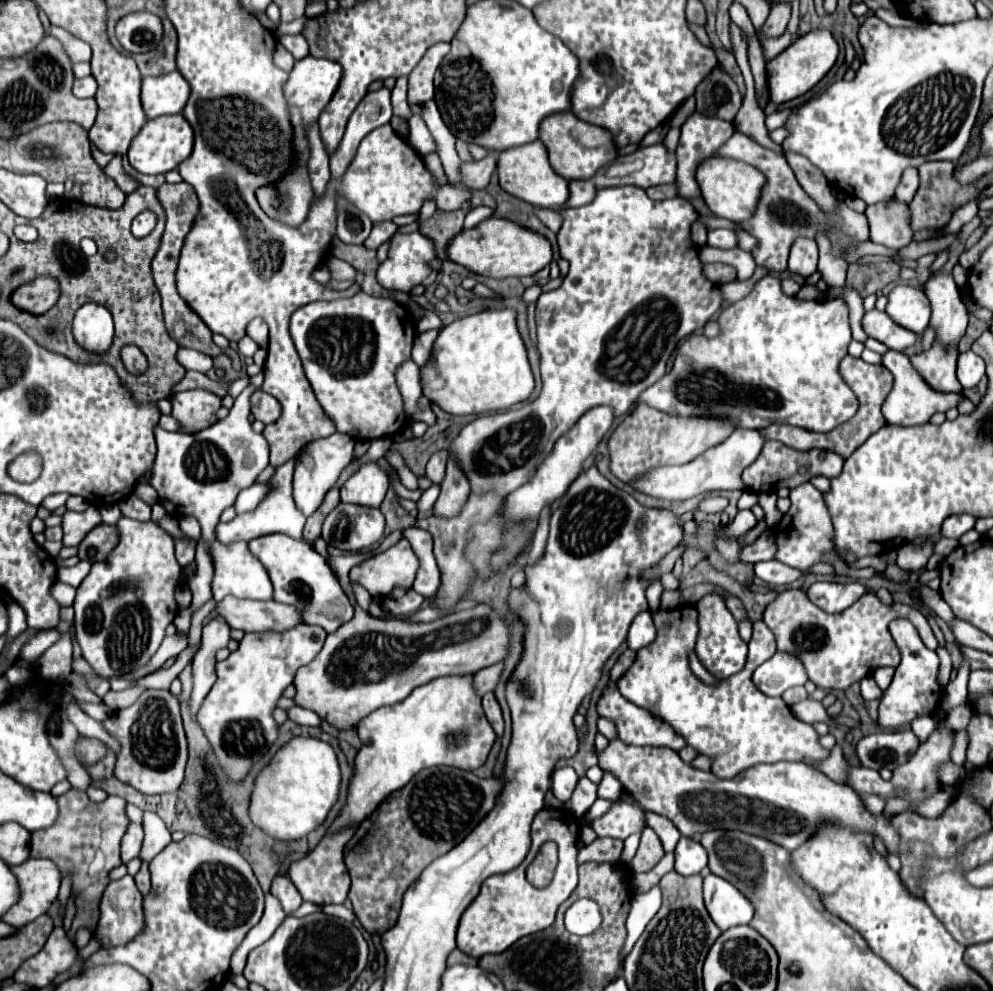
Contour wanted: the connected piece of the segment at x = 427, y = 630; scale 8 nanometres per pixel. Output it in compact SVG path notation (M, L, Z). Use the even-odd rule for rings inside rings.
M489 604L453 612L427 624L411 624L399 618L379 620L355 606L355 618L329 634L313 662L295 674L295 704L313 710L337 730L355 724L373 710L405 700L413 688L439 676L465 676L503 662L509 654L511 626Z

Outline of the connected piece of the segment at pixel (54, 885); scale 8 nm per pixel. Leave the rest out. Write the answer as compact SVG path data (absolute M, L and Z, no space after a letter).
M35 860L21 866L11 866L17 884L21 884L21 898L1 916L9 926L25 926L37 916L45 914L47 908L57 900L61 874L51 860Z

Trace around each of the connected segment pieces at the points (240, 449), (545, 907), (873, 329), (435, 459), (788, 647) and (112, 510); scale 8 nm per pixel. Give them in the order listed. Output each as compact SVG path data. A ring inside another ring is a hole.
M249 384L237 398L235 406L231 408L229 416L221 422L223 430L201 430L197 434L181 434L181 432L167 432L163 428L155 428L157 438L157 458L151 470L149 484L159 494L159 504L167 510L173 518L193 516L199 520L203 530L203 542L197 544L197 574L189 582L193 592L193 610L203 606L211 598L211 578L213 578L213 564L207 550L207 542L215 540L215 526L219 516L225 508L233 506L237 494L249 488L259 472L269 464L269 444L263 434L255 434L249 422L249 398L257 388Z
M567 808L561 810L541 810L533 820L531 830L531 850L523 864L507 874L491 876L483 882L479 896L471 902L471 906L463 912L459 928L457 928L457 948L473 958L481 958L485 954L499 954L507 950L513 942L527 934L535 934L553 924L555 912L559 904L563 904L569 894L577 886L577 840L579 840L579 822L573 812ZM553 840L559 846L559 864L553 882L547 888L535 888L527 882L525 870L535 860L541 844Z
M877 308L865 312L861 324L869 338L875 338L875 340L887 344L891 350L903 352L905 348L909 348L915 342L913 332L909 332L907 328L901 328L885 312L879 312Z
M439 450L437 454L433 454L427 462L427 478L433 482L433 484L441 484L443 476L445 476L445 464L447 464L447 456L445 450Z
M785 590L767 606L763 614L763 622L777 638L777 650L799 656L805 664L809 680L813 680L823 690L847 690L853 682L869 676L875 668L897 668L899 650L887 630L889 622L895 618L909 618L923 644L929 650L937 648L933 630L919 610L905 604L885 606L873 592L863 594L853 606L839 614L827 614L811 604L803 590Z
M118 505L106 506L100 511L102 522L114 525L121 517L121 511Z

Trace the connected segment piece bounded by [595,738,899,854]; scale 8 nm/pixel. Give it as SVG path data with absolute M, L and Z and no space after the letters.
M609 740L603 752L597 752L601 770L613 774L633 802L645 812L669 818L683 836L705 834L709 830L739 830L761 836L787 850L803 844L825 820L837 820L859 832L871 832L883 840L887 850L899 850L899 836L885 816L873 816L861 798L849 786L841 786L803 762L757 764L735 778L721 780L685 764L671 748L629 746L621 740Z

